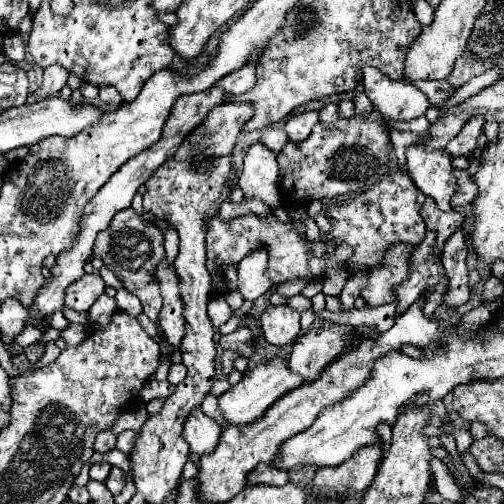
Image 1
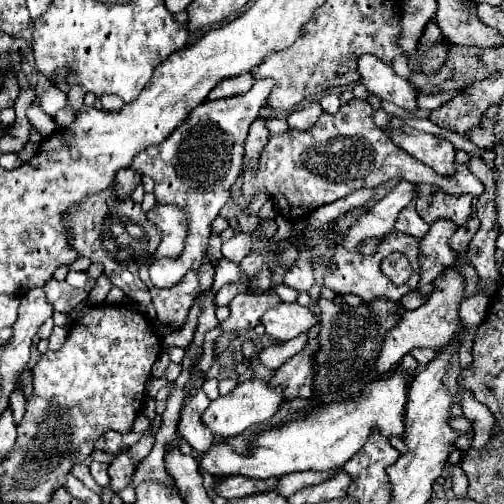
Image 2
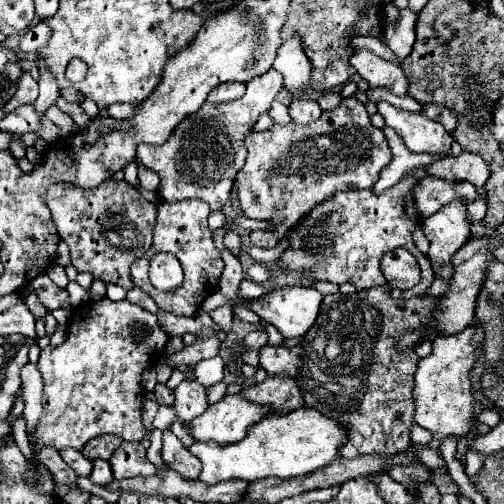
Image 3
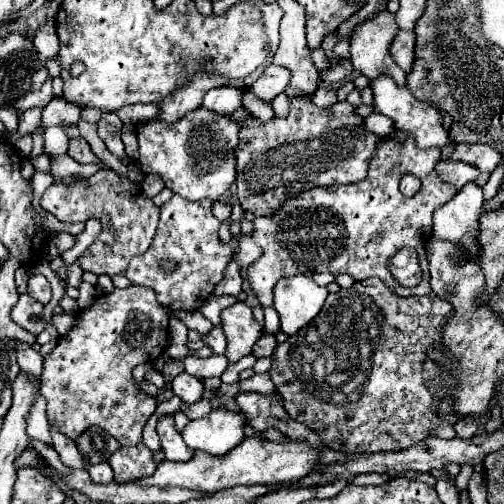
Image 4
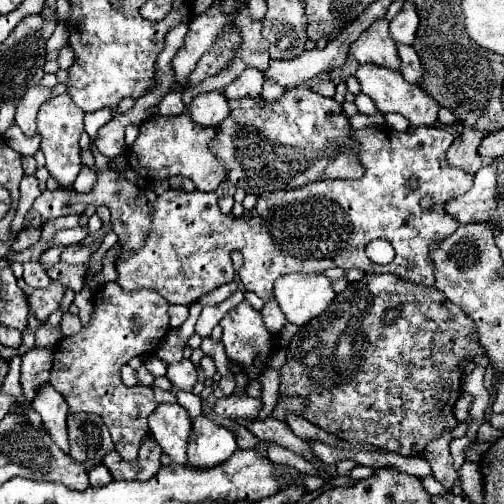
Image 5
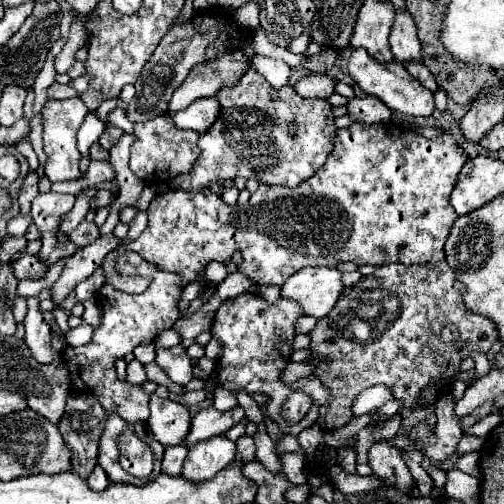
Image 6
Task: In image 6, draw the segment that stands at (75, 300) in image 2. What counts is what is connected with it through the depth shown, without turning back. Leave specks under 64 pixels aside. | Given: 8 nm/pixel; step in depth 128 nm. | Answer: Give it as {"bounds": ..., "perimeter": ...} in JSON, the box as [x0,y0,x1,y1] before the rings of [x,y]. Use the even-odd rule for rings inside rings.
{"bounds":[14,256,46,280],"perimeter":[[[22,256],[14,264],[14,274],[18,280],[40,280],[46,276],[46,268],[38,262],[36,256]]]}

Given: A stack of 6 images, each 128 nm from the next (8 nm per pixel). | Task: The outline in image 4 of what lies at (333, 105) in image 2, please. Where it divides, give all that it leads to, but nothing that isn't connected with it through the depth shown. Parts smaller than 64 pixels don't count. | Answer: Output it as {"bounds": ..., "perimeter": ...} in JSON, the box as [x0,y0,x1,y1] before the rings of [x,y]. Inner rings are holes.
{"bounds":[312,88,336,108],"perimeter":[[[318,88],[316,94],[312,96],[312,102],[318,106],[318,108],[328,108],[336,102],[336,92],[334,90],[326,90],[326,88]]]}

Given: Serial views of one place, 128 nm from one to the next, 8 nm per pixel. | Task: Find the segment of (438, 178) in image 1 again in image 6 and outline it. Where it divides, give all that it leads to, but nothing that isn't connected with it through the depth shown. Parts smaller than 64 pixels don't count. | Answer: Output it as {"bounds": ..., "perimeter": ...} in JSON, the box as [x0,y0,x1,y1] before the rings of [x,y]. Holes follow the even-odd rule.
{"bounds":[348,48,434,118],"perimeter":[[[358,48],[352,50],[350,60],[348,60],[348,72],[352,76],[352,80],[370,96],[380,98],[392,112],[404,114],[404,116],[412,116],[412,118],[428,118],[434,112],[434,94],[430,90],[426,90],[424,86],[418,84],[418,80],[414,80],[404,64],[400,62],[388,62],[388,64],[378,64],[376,60],[372,60],[368,56],[366,50]]]}

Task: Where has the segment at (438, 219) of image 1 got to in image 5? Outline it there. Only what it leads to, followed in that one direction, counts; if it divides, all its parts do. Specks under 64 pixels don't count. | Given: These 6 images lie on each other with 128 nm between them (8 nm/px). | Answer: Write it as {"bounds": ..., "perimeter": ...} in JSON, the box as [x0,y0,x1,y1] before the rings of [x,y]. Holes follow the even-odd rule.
{"bounds":[448,128,486,174],"perimeter":[[[464,128],[460,138],[456,142],[452,142],[448,148],[448,164],[452,168],[460,168],[464,172],[476,174],[482,168],[482,158],[478,156],[476,148],[484,136],[486,134],[480,130]]]}

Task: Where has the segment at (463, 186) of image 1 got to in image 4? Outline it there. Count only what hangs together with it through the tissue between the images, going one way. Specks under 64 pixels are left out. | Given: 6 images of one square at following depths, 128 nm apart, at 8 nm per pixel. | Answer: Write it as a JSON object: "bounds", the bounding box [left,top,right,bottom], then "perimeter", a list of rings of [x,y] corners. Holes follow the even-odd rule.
{"bounds":[232,96,500,216],"perimeter":[[[296,96],[292,98],[288,118],[274,116],[270,122],[260,122],[250,116],[246,108],[236,110],[232,116],[244,118],[240,146],[236,150],[238,200],[242,208],[254,216],[272,216],[272,212],[282,208],[284,200],[316,186],[338,186],[364,180],[376,144],[380,142],[380,136],[364,128],[364,120],[346,100],[330,108],[316,108],[312,100]],[[458,144],[454,148],[454,152],[448,156],[448,160],[472,164],[480,172],[490,174],[500,164],[500,152],[494,150],[492,146],[484,146],[484,144]]]}

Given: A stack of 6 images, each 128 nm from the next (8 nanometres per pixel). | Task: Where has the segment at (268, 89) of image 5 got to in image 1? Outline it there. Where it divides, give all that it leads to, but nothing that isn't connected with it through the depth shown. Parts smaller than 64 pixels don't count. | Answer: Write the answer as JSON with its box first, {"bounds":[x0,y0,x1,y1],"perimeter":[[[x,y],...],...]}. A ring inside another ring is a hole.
{"bounds":[260,126,288,154],"perimeter":[[[274,126],[274,128],[264,130],[264,134],[262,134],[260,142],[262,142],[270,152],[274,152],[274,154],[276,154],[276,152],[280,152],[280,148],[284,148],[284,144],[288,142],[288,136],[286,136],[284,128]]]}

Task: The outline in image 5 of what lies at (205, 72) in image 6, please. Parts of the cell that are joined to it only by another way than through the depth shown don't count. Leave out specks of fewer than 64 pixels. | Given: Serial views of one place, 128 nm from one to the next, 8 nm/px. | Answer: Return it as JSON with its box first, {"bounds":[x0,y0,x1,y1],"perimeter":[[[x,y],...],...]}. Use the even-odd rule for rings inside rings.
{"bounds":[154,68,264,116],"perimeter":[[[246,68],[246,72],[240,76],[240,80],[232,82],[230,86],[224,88],[226,98],[260,98],[262,96],[262,84],[264,84],[264,74],[258,72],[256,68]],[[168,92],[160,104],[156,106],[154,114],[156,116],[174,116],[174,114],[182,114],[186,108],[182,104],[182,92]]]}

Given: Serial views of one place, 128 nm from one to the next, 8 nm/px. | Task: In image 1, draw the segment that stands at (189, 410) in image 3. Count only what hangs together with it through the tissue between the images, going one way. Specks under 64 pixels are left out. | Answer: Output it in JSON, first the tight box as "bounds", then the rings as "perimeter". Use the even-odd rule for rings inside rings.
{"bounds":[184,408,220,456],"perimeter":[[[196,408],[184,426],[184,440],[190,444],[190,452],[204,456],[216,448],[216,440],[220,438],[220,426],[208,418],[202,408]]]}

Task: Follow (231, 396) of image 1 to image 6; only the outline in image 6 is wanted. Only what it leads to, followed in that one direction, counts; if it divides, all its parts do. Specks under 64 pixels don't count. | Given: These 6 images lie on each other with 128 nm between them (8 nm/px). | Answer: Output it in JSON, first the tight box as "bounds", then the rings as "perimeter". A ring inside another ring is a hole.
{"bounds":[182,434,236,482],"perimeter":[[[224,434],[212,436],[212,440],[202,440],[188,450],[182,474],[192,482],[210,480],[234,460],[234,454],[236,444],[232,440],[228,440]]]}

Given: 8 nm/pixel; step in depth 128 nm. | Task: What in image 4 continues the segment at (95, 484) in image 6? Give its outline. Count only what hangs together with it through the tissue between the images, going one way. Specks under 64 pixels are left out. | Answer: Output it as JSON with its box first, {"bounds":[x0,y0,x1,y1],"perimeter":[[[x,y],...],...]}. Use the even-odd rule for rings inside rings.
{"bounds":[88,462,112,484],"perimeter":[[[100,462],[96,466],[88,466],[88,474],[90,474],[92,482],[100,482],[100,484],[112,482],[112,468],[110,468],[108,462]]]}

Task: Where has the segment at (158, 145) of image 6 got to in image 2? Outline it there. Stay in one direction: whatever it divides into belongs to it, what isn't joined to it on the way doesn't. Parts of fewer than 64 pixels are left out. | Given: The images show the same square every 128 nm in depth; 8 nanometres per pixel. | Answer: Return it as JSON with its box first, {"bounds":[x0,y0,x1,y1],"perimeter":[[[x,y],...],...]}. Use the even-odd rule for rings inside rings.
{"bounds":[132,80,274,268],"perimeter":[[[256,80],[254,86],[242,94],[222,100],[206,100],[196,106],[190,116],[158,146],[140,152],[132,168],[154,180],[154,196],[158,204],[176,204],[188,212],[188,240],[180,262],[188,268],[198,268],[204,260],[210,240],[210,226],[220,208],[230,198],[230,188],[242,172],[242,144],[250,124],[258,118],[274,80]]]}

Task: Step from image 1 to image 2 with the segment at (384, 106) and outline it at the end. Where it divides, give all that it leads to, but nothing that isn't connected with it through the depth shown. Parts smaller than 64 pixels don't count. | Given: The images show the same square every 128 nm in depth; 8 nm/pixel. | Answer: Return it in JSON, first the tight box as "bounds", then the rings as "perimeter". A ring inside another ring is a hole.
{"bounds":[358,56,416,112],"perimeter":[[[362,56],[358,60],[358,72],[362,76],[362,84],[368,88],[372,96],[378,96],[380,100],[392,102],[408,112],[416,112],[416,88],[404,78],[400,78],[390,66],[380,62],[376,56]]]}

